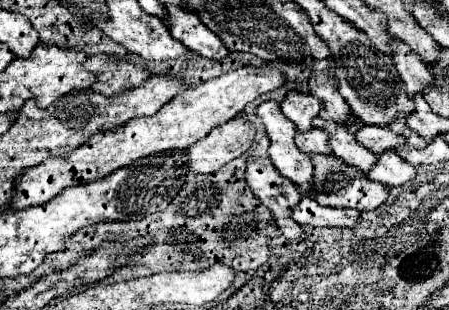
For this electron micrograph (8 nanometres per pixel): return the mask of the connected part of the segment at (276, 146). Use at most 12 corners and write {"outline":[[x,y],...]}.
{"outline":[[273,101],[255,115],[271,139],[277,171],[309,191],[313,165],[293,141],[293,123]]}

